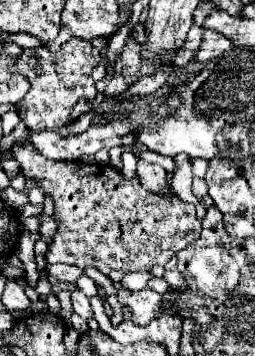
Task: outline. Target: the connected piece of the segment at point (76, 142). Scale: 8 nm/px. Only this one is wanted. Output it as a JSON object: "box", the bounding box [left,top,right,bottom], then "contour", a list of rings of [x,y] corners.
{"box":[31,125,133,161],"contour":[[[91,125],[81,135],[59,135],[57,131],[41,131],[31,137],[35,149],[53,161],[79,161],[83,155],[95,155],[99,149],[115,145],[133,145],[129,125]]]}

